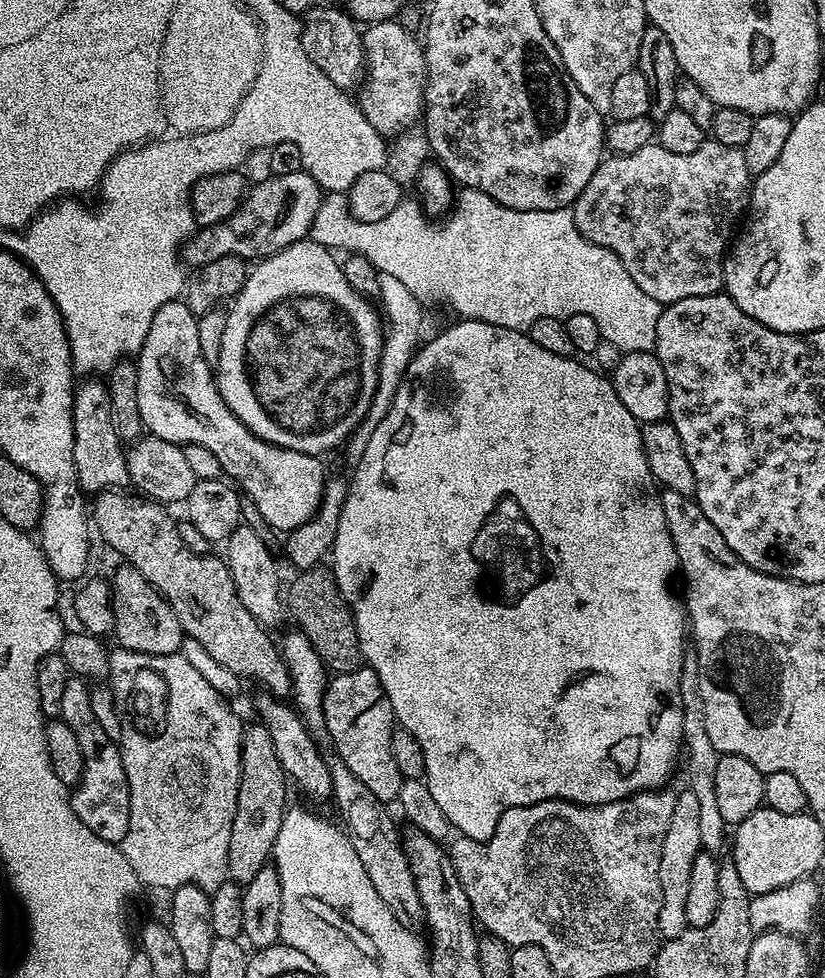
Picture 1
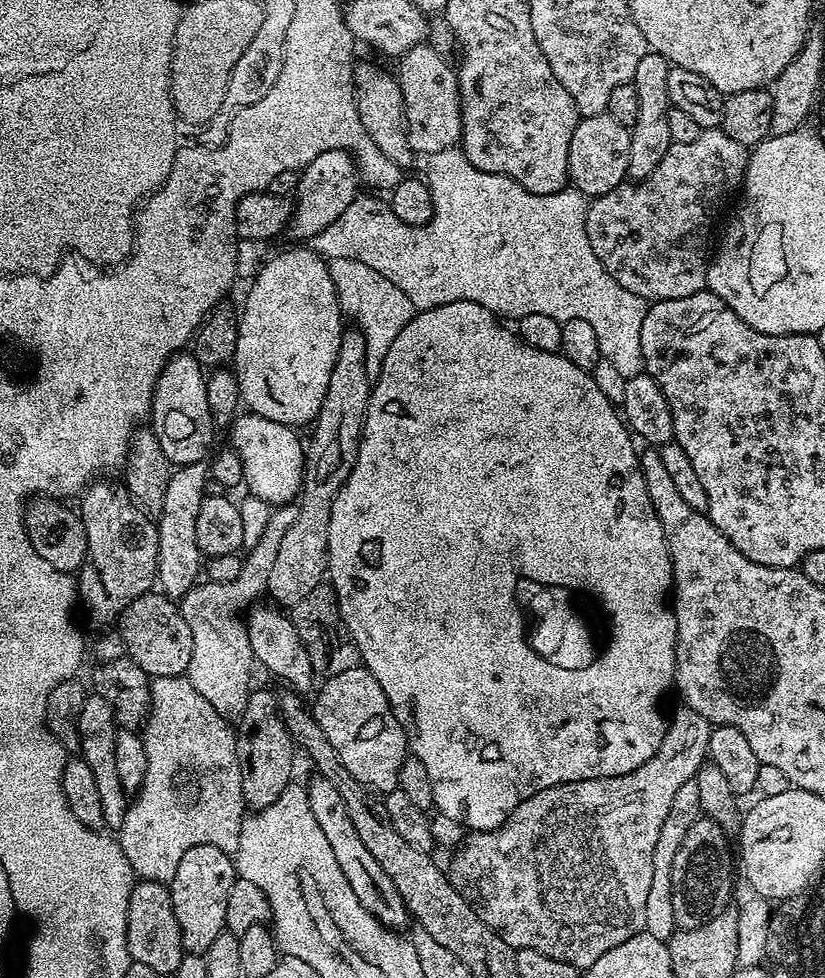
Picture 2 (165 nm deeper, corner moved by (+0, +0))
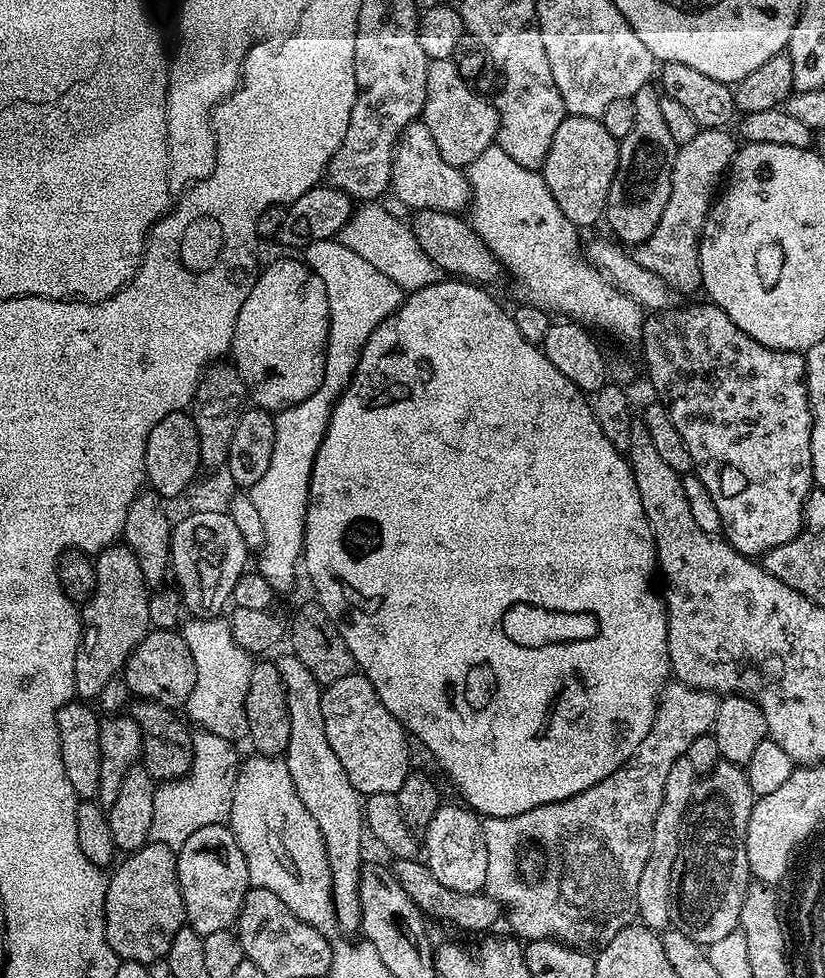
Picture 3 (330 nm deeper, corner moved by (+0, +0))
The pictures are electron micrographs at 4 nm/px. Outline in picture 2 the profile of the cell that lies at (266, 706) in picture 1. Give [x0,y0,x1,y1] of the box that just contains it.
[306,774,410,930]

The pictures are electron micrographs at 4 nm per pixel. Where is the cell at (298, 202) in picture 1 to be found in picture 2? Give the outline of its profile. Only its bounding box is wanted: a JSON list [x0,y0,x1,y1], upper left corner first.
[290,150,362,242]

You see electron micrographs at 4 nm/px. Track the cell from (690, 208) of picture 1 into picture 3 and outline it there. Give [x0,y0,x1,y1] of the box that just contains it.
[634,128,738,294]

